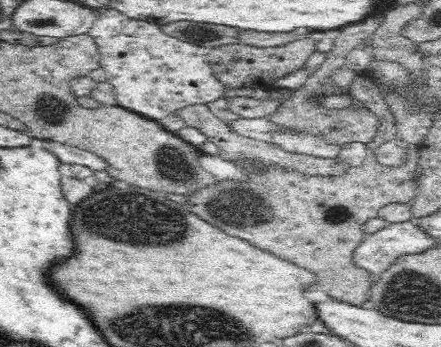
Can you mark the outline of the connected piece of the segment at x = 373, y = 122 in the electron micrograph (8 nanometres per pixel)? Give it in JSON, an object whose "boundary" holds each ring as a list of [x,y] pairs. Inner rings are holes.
{"boundary":[[[322,68],[308,77],[306,84],[298,90],[293,90],[288,100],[282,102],[276,112],[268,115],[271,121],[280,128],[290,128],[290,130],[306,130],[314,134],[324,134],[330,144],[351,144],[361,143],[367,145],[373,141],[377,135],[377,128],[380,125],[375,113],[365,108],[361,102],[350,94],[350,90],[335,84],[331,78],[328,78],[330,72],[324,72]],[[332,96],[340,96],[348,101],[348,106],[344,108],[330,108],[323,104],[325,99],[332,99]]]}

